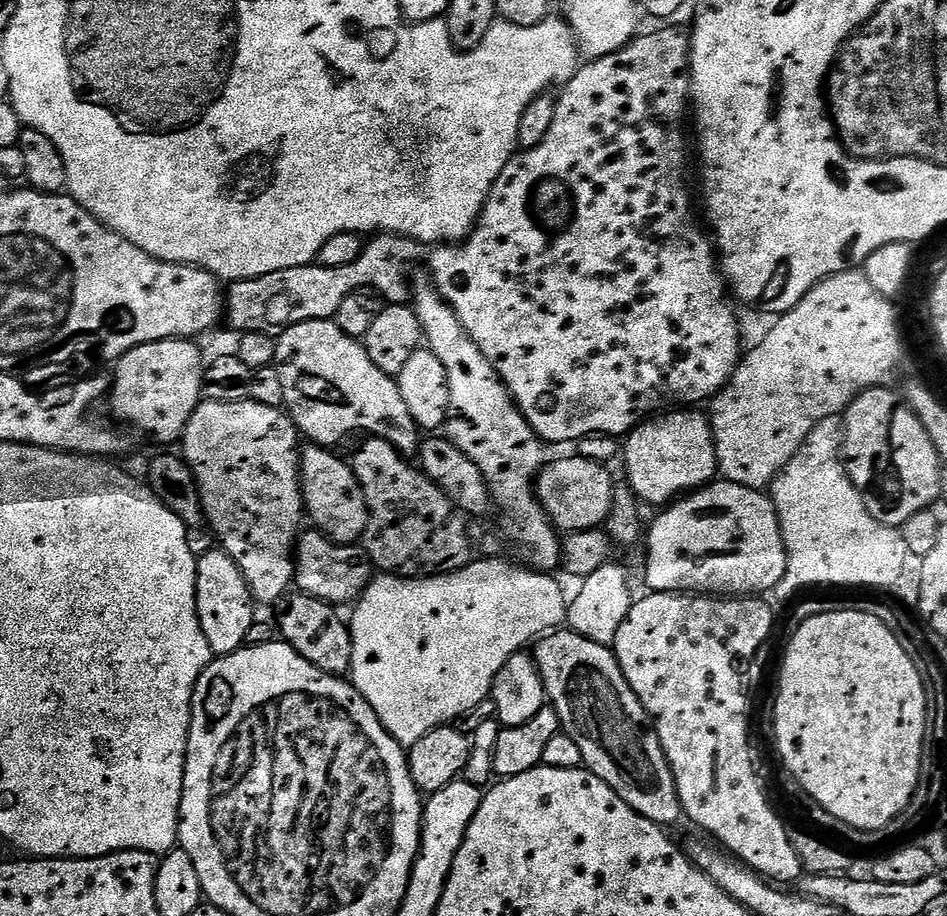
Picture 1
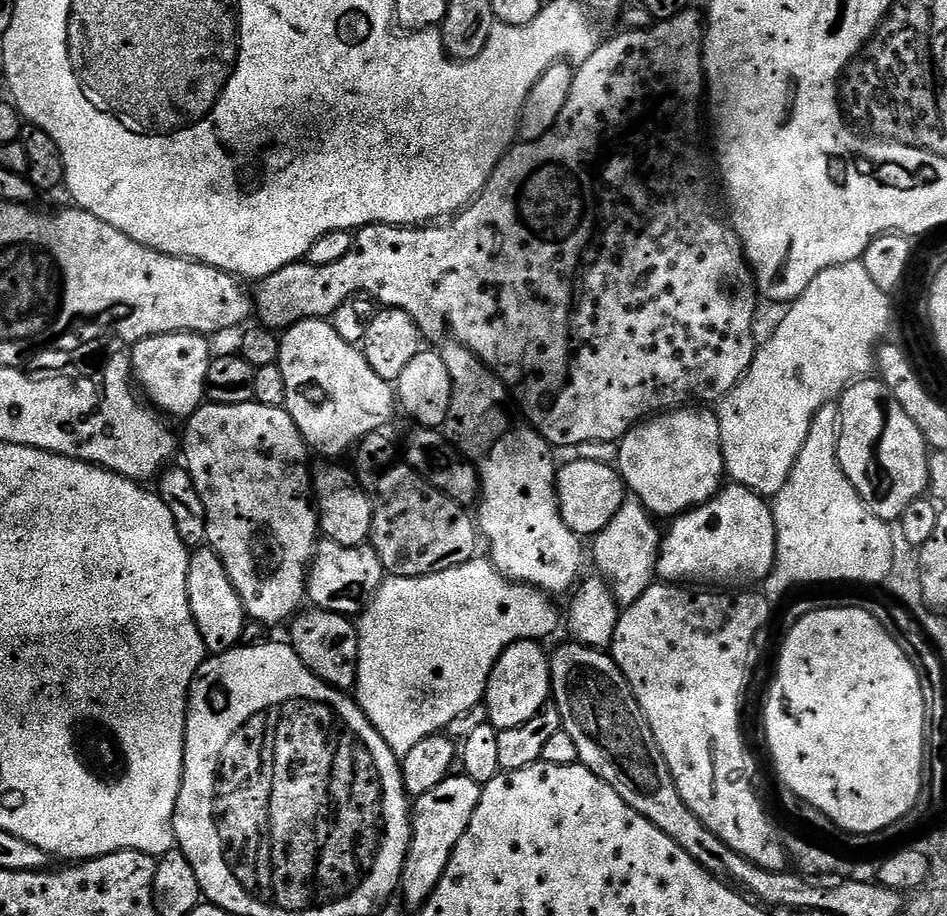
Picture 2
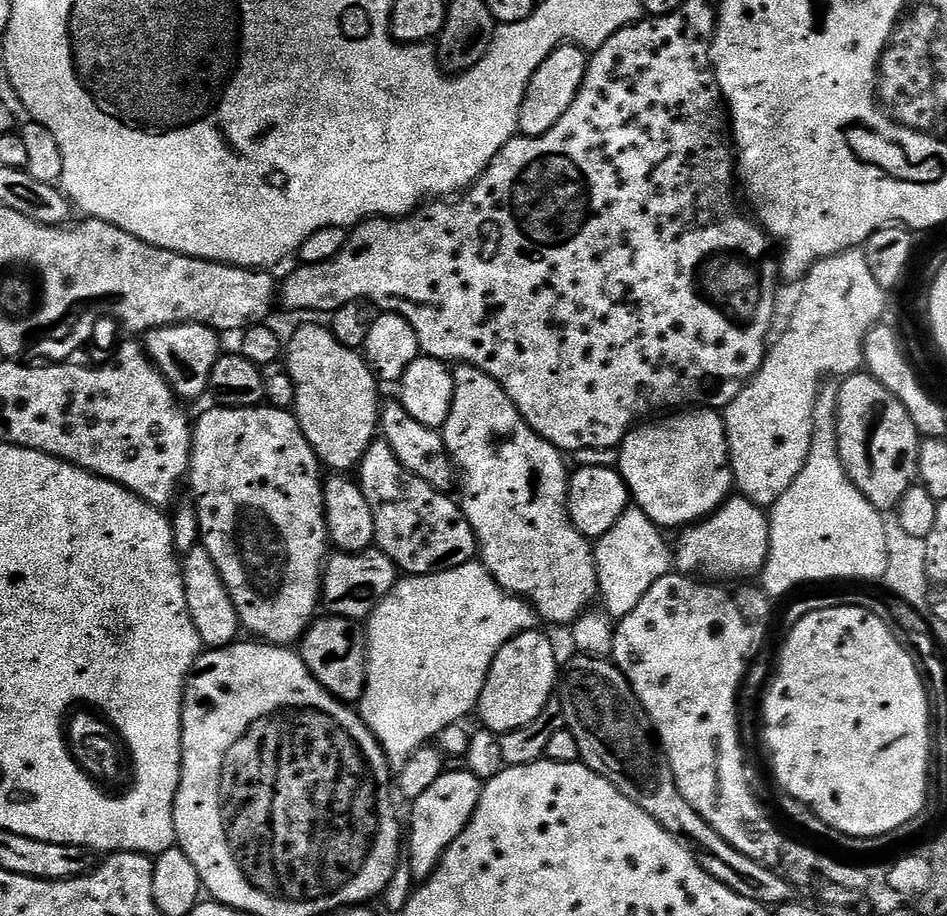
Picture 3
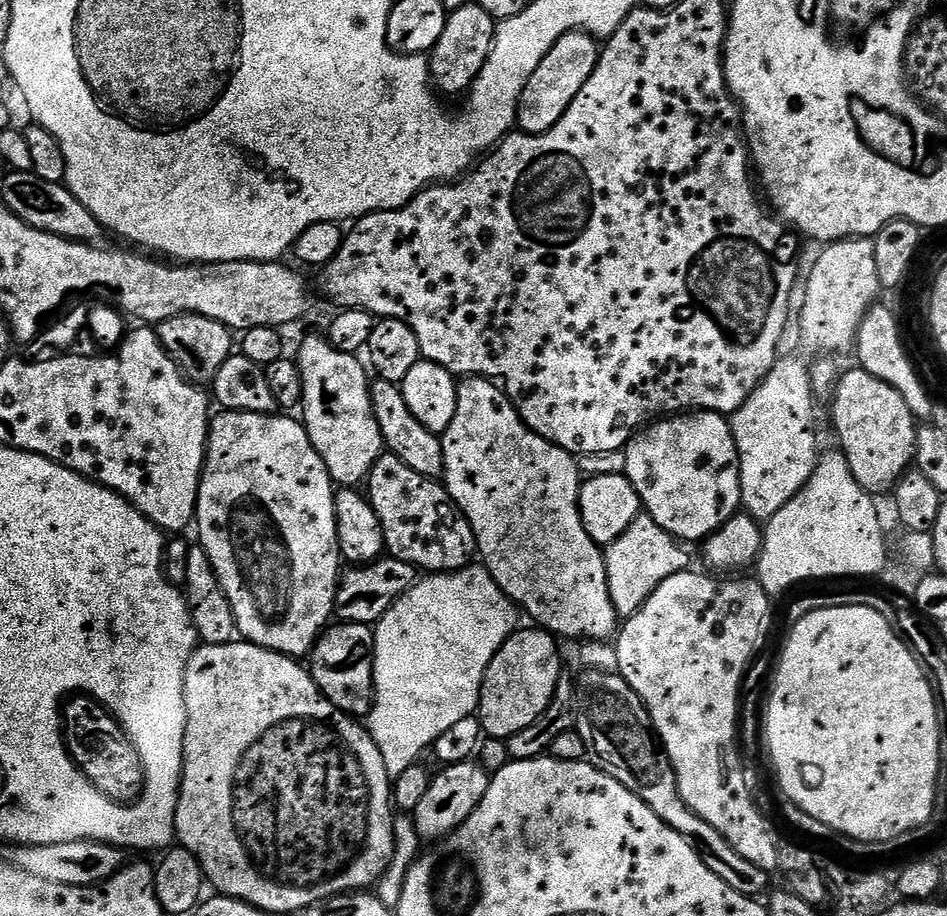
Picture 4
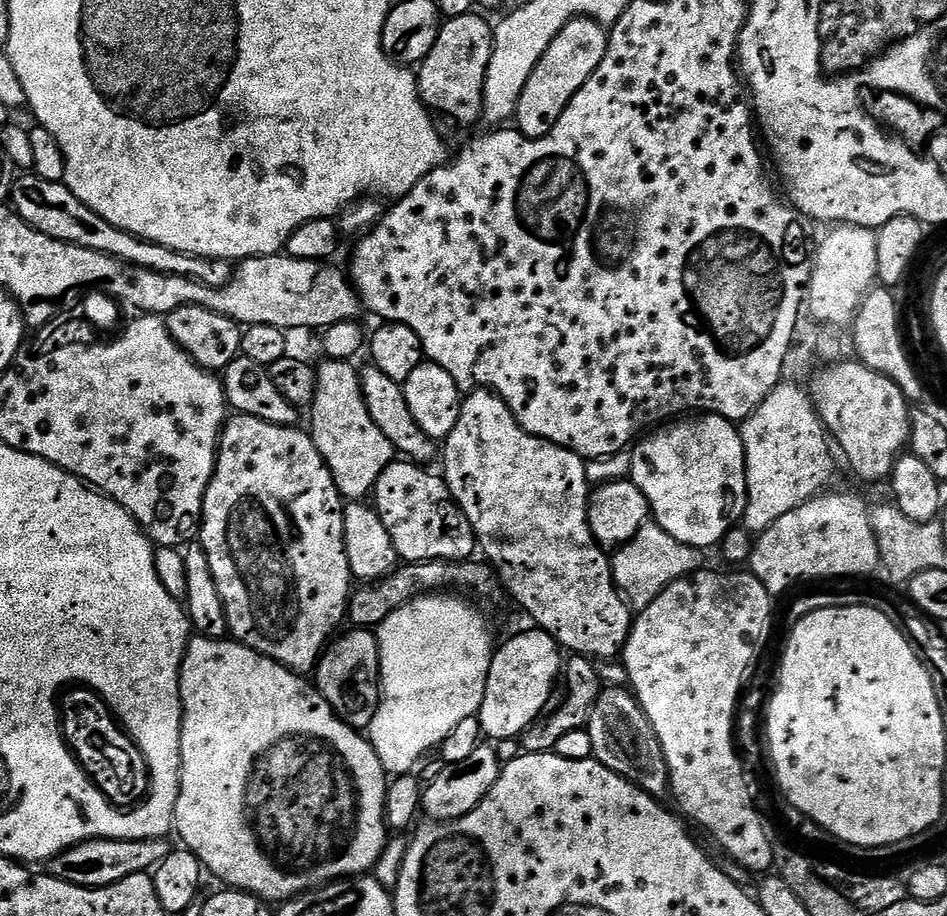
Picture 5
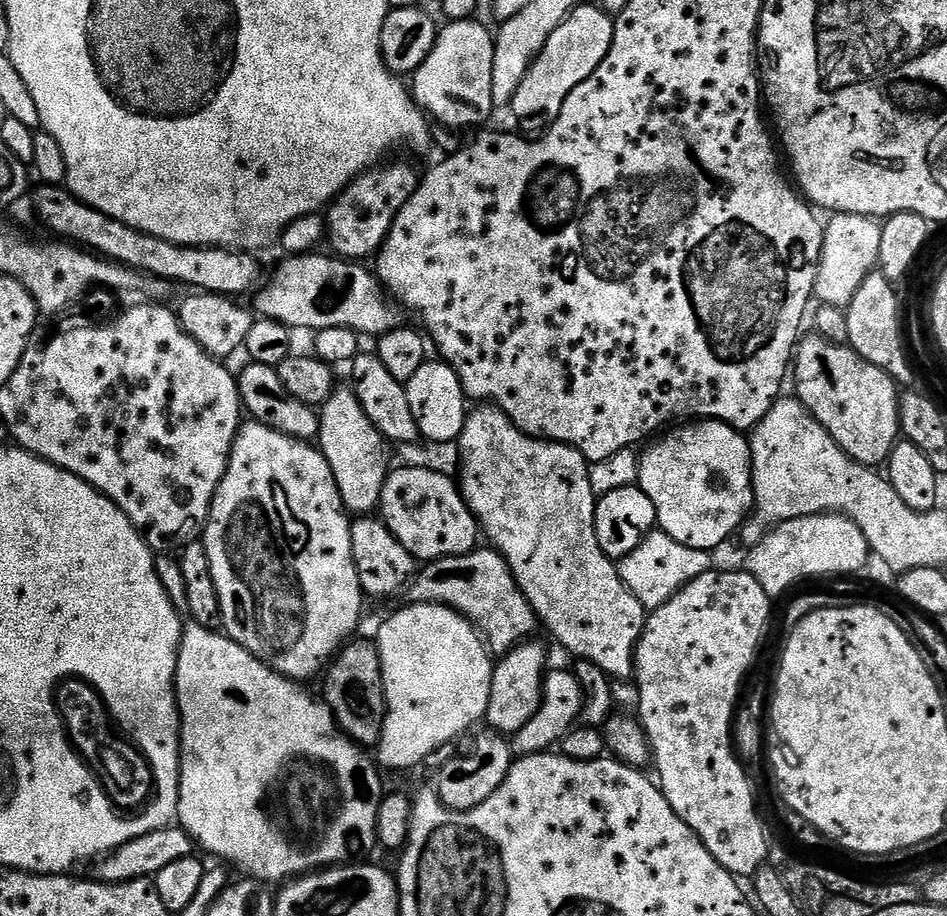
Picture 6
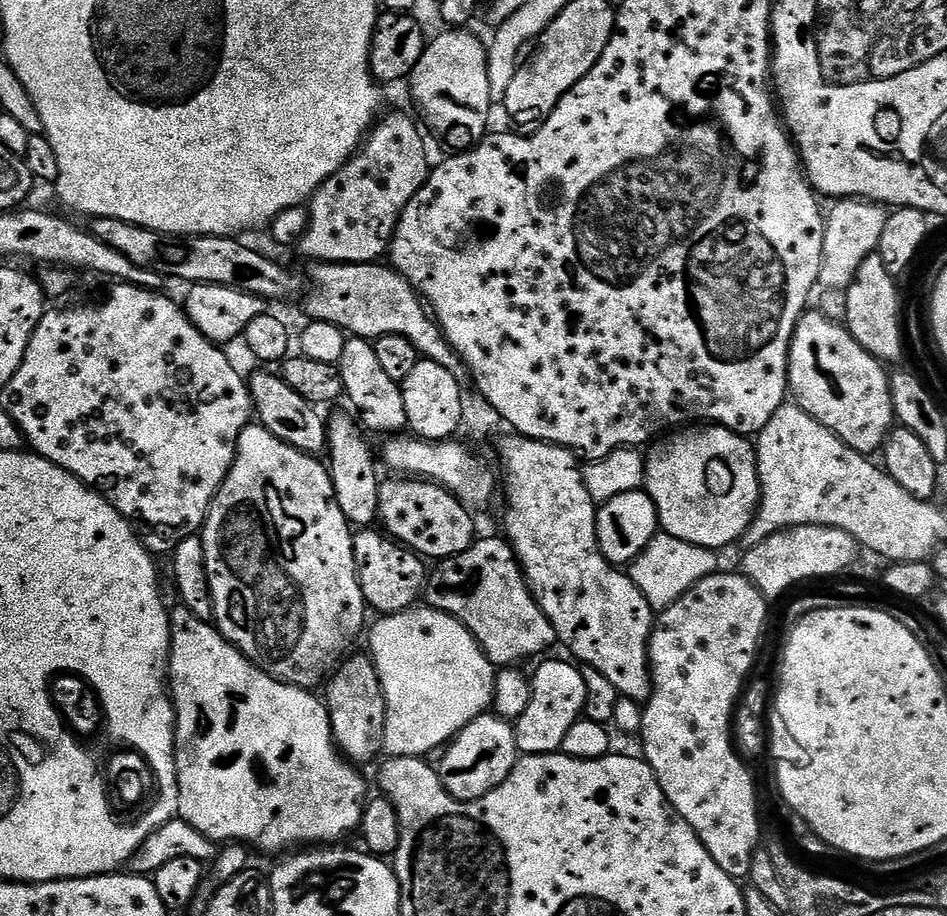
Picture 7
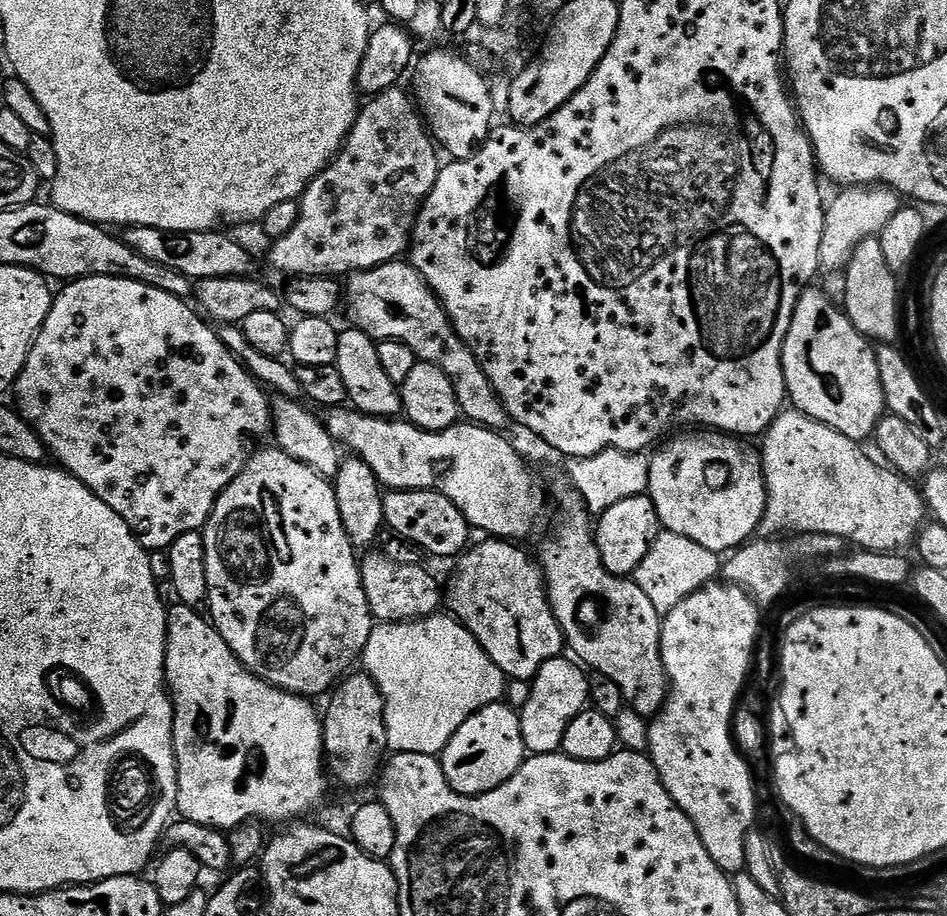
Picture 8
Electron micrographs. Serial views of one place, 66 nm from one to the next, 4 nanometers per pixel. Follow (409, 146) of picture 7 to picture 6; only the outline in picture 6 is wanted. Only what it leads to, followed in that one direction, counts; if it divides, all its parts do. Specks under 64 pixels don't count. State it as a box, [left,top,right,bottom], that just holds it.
[326,163,418,262]

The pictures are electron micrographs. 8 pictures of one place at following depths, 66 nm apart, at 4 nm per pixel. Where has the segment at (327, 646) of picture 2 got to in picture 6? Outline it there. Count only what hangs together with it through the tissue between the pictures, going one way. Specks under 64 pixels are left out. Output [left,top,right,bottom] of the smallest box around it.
[323,639,384,746]

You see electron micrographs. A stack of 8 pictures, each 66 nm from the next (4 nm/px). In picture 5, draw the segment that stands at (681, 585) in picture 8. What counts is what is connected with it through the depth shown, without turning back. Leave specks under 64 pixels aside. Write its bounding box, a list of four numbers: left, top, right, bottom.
[611,520,704,612]

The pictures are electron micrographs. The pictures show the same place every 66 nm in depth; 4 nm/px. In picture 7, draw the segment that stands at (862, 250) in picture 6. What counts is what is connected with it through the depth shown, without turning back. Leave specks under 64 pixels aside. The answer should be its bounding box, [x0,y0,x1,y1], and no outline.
[820,198,889,290]

